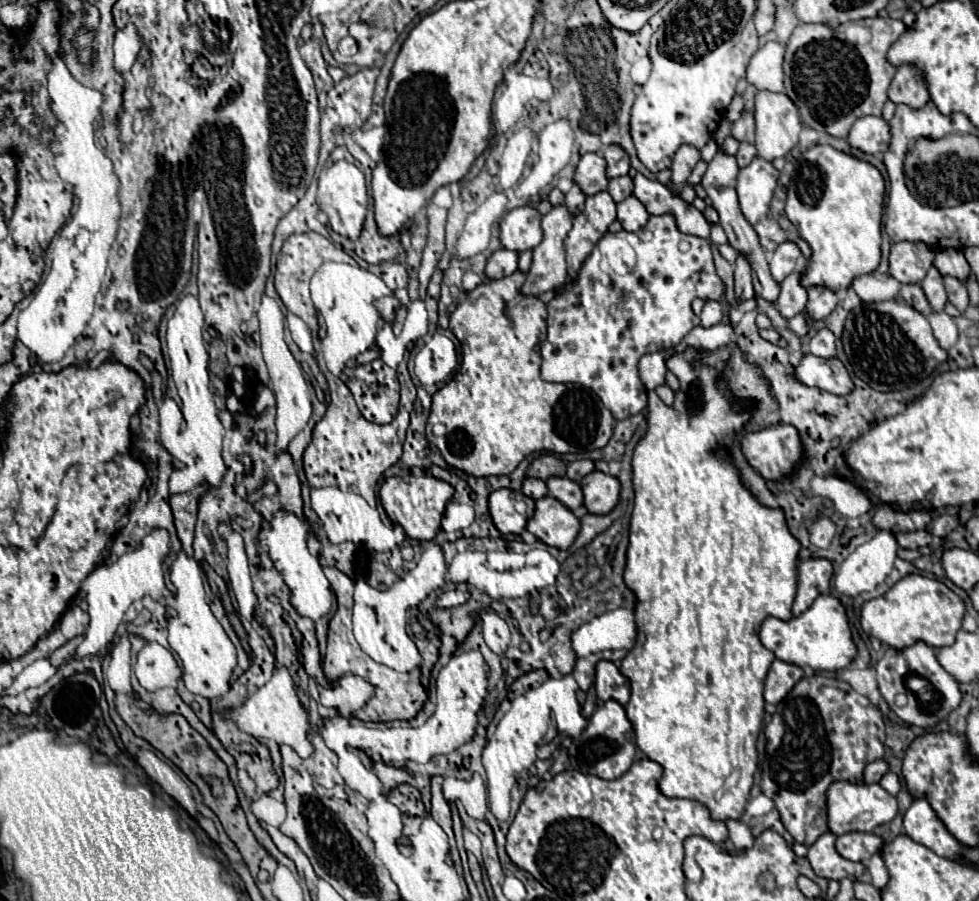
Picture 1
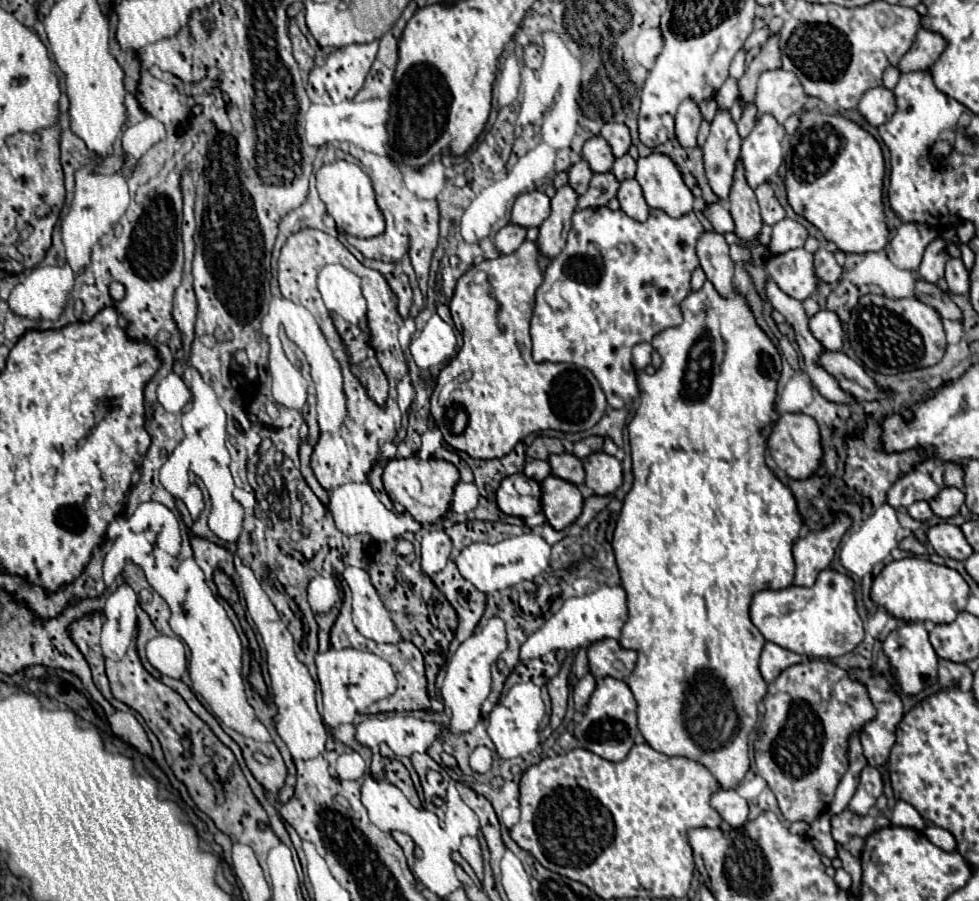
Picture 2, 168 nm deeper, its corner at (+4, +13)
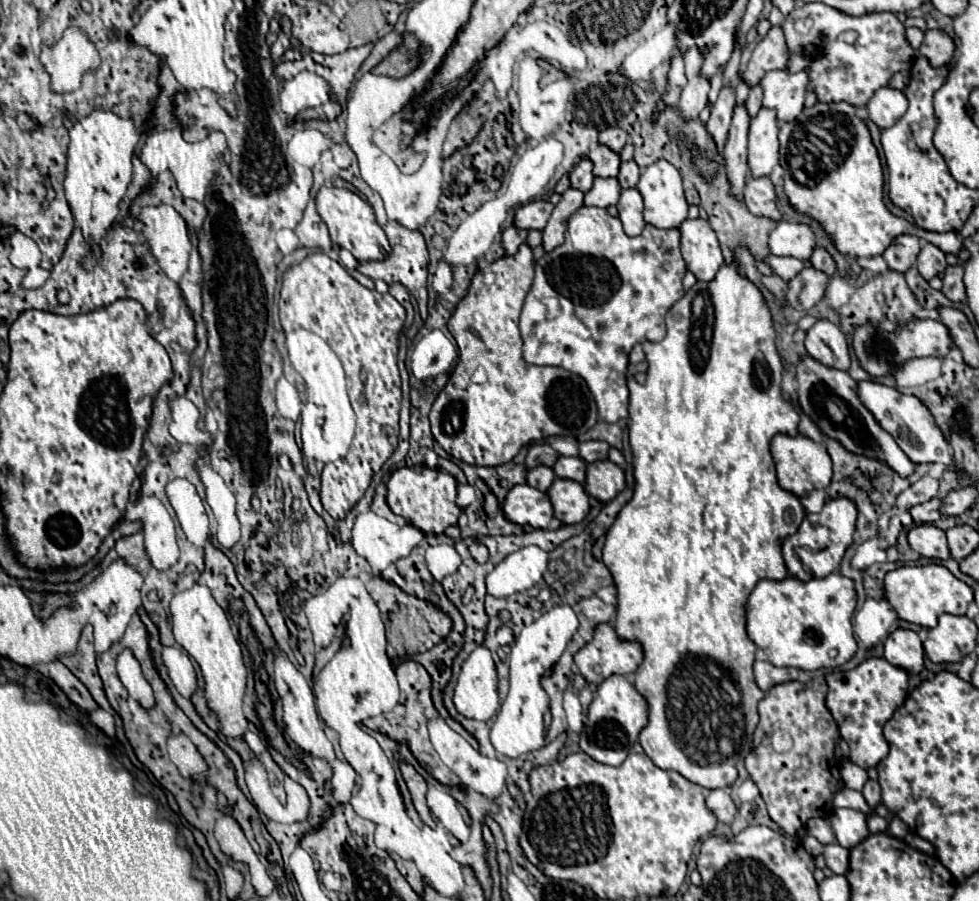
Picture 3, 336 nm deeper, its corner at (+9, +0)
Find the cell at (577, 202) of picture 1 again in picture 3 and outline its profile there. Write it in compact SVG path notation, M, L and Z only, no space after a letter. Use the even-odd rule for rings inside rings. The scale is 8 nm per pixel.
M587 157L581 159L575 165L575 169L569 173L569 179L571 179L571 187L581 189L581 191L589 191L593 185L593 163Z

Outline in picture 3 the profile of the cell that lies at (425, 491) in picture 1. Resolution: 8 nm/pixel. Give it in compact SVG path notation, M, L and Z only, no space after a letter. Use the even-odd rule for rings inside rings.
M425 465L401 467L387 483L387 503L395 515L403 515L409 523L425 533L443 533L449 525L457 525L463 509L457 505L457 483L455 477Z

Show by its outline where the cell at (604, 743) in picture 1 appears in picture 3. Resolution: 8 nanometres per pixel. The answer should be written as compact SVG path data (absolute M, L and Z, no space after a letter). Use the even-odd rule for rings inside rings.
M625 675L607 677L595 691L595 699L589 705L587 723L581 731L581 741L579 741L581 751L585 751L589 757L593 757L599 763L621 765L629 755L629 751L633 749L633 745L639 741L639 733L647 725L647 715L649 715L649 707L645 697L637 693L635 685Z

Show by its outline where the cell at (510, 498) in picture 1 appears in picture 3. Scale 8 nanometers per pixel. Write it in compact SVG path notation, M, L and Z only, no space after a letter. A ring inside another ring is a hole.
M515 485L505 503L505 517L517 525L531 525L535 529L547 529L553 519L553 507L549 495L531 485Z

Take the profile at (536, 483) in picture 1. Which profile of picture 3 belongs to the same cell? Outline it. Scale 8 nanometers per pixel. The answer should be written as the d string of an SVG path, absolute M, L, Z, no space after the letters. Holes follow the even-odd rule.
M539 465L537 469L529 469L529 473L527 473L527 483L541 491L547 491L553 485L553 479L555 479L553 469L545 467L545 465Z

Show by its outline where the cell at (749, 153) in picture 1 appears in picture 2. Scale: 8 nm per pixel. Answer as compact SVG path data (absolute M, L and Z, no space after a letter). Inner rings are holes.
M754 104L746 106L746 110L742 112L742 118L740 118L740 122L738 122L738 134L740 134L740 138L746 138L746 136L752 132L752 128L754 128L754 124L756 124L754 116L756 116L756 106L754 106Z

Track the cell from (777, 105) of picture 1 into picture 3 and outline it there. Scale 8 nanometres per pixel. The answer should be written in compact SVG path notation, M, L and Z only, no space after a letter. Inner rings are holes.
M777 69L761 79L765 97L763 107L775 109L779 121L793 121L801 115L805 93L809 87L809 73L789 73Z

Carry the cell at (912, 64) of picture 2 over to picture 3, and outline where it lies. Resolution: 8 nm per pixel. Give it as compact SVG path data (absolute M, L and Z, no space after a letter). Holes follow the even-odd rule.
M929 29L925 33L925 41L923 41L921 49L919 49L919 55L927 57L931 61L931 65L941 67L941 65L951 61L953 51L955 51L955 43L945 31Z

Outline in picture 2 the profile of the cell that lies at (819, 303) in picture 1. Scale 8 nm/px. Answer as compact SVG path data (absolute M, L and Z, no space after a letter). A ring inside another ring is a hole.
M818 248L814 252L814 272L818 276L818 282L824 284L836 284L842 276L842 268L836 264L834 254L824 248Z

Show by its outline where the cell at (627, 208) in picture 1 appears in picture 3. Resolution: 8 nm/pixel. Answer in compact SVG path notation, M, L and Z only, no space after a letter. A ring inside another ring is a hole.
M625 189L621 193L617 209L619 209L619 219L621 219L623 227L625 227L625 233L631 235L631 237L639 235L643 231L643 227L645 227L641 193L637 189Z

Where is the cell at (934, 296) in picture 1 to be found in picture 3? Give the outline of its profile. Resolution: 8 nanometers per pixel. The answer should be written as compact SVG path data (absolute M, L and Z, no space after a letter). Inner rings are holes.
M927 243L927 245L921 249L919 257L917 257L917 269L919 269L919 273L929 281L931 277L943 273L945 267L947 267L947 263L945 263L945 253L943 253L939 247Z

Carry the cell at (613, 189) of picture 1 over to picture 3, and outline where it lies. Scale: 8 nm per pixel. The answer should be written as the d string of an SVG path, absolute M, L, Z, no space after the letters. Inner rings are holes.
M631 159L631 161L627 161L627 163L621 163L621 169L619 169L617 179L619 179L619 183L621 183L623 189L629 189L629 187L635 187L635 185L637 185L639 173L641 173L641 171L639 171L637 163Z

